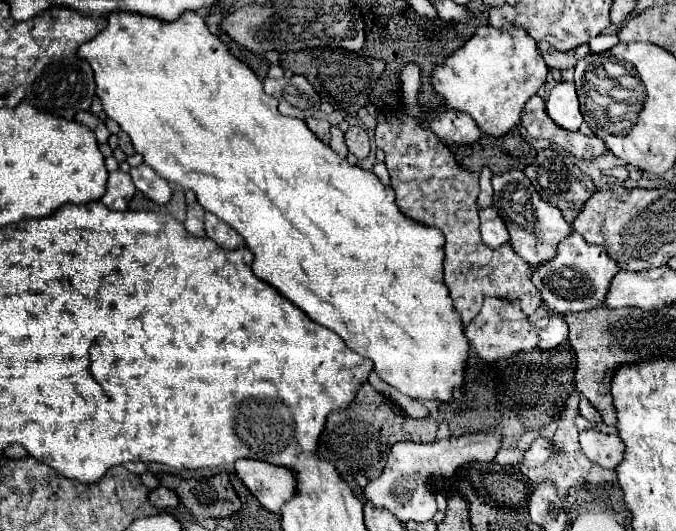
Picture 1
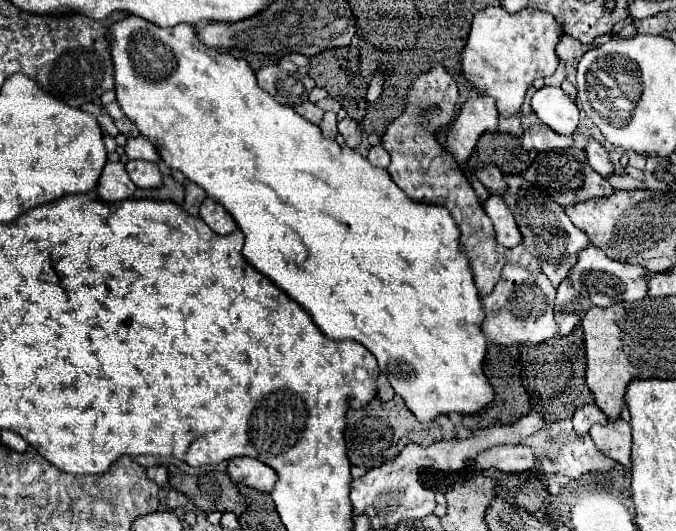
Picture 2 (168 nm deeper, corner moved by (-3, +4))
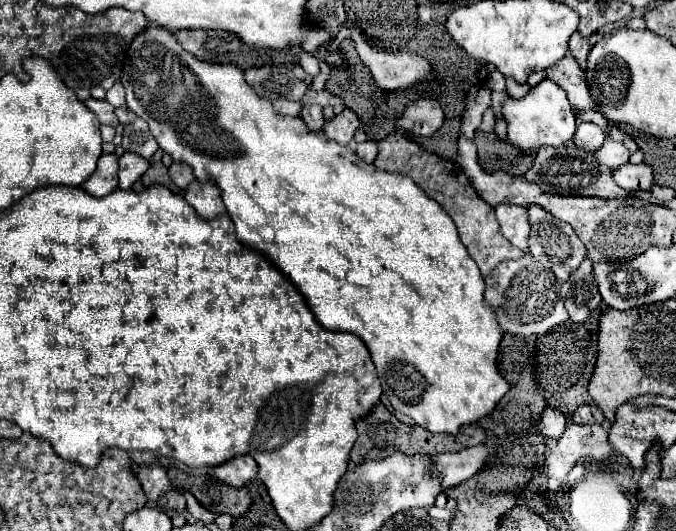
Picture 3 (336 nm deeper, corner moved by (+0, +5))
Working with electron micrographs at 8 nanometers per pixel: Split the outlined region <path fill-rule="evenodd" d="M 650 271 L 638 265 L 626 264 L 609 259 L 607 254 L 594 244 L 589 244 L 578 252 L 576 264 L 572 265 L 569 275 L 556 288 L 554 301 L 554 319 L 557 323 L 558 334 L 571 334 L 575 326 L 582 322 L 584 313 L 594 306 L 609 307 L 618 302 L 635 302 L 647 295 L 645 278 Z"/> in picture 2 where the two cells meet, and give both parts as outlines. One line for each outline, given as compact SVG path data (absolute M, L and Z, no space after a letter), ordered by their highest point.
M589 244L578 252L576 264L572 265L566 279L571 283L575 293L579 293L582 297L587 297L592 305L609 307L618 302L635 302L646 297L647 283L645 278L647 275L650 275L650 271L645 268L611 260L597 246Z
M563 279L561 285L556 288L554 301L554 319L557 323L558 334L560 336L571 334L575 326L582 322L584 313L587 313L591 305L587 297L575 293L568 279Z

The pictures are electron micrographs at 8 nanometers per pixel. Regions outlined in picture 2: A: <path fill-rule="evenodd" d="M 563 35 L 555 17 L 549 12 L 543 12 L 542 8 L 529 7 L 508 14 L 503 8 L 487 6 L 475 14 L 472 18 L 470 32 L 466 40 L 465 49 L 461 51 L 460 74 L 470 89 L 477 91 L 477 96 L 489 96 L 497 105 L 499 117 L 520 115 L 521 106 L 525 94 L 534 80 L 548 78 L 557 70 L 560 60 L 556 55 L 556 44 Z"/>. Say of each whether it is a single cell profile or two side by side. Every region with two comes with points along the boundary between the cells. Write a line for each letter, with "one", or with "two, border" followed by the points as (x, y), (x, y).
A: one

